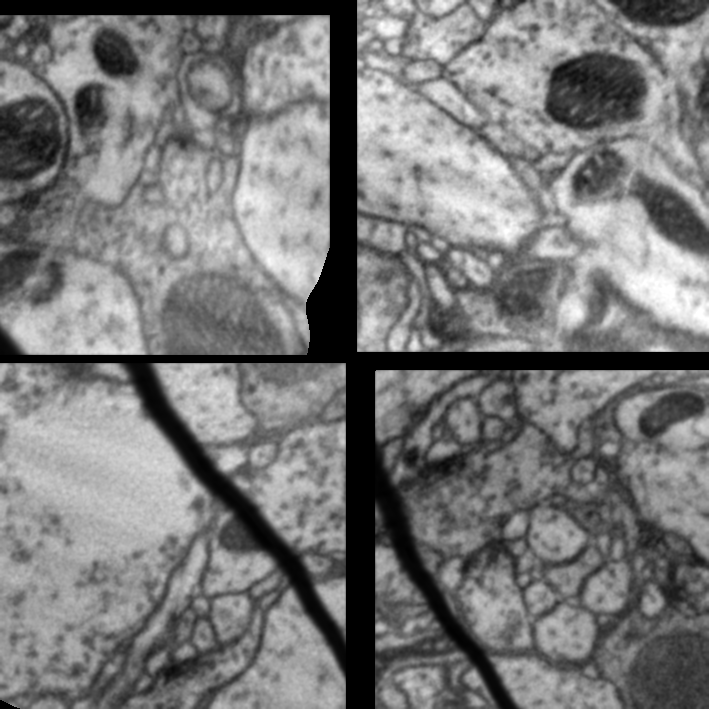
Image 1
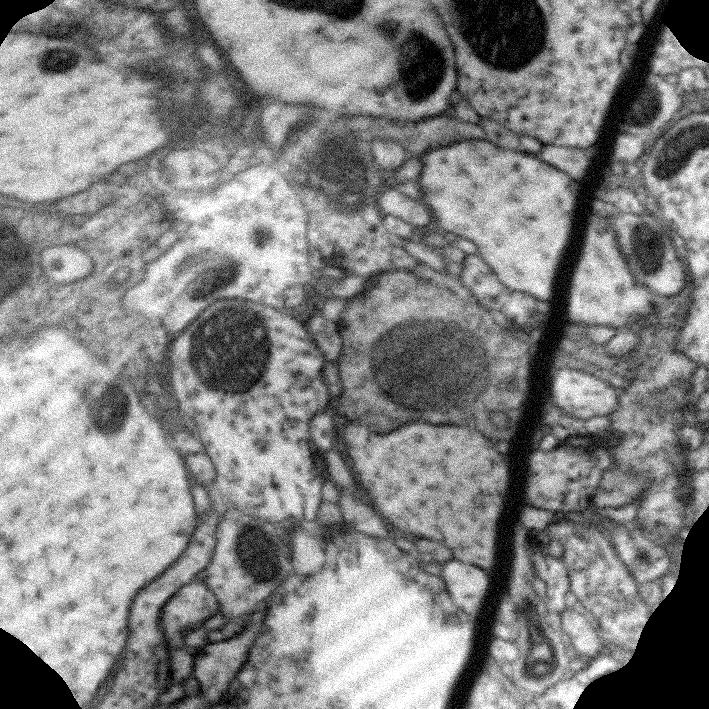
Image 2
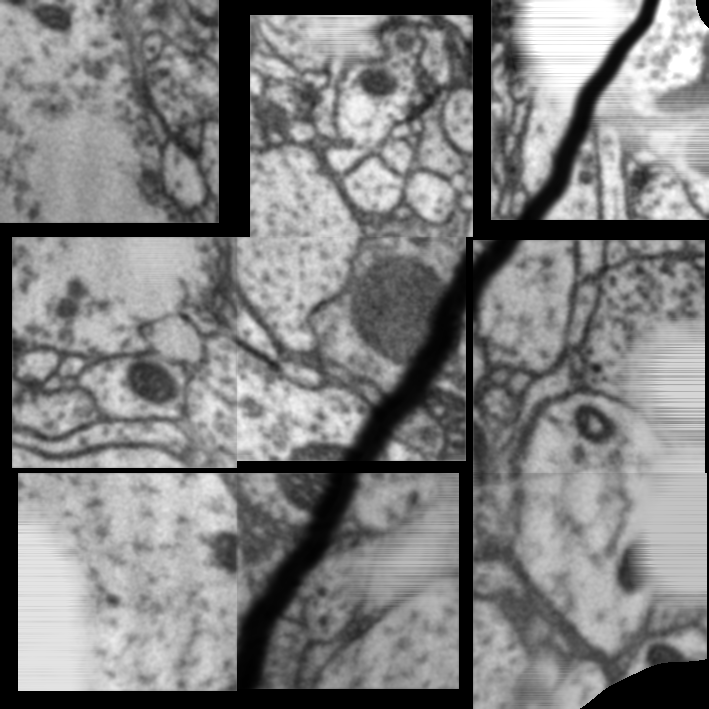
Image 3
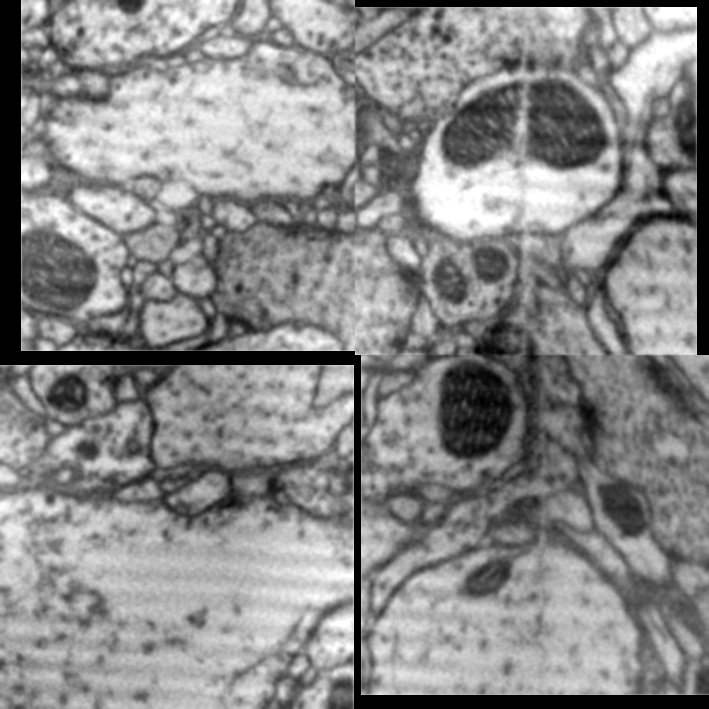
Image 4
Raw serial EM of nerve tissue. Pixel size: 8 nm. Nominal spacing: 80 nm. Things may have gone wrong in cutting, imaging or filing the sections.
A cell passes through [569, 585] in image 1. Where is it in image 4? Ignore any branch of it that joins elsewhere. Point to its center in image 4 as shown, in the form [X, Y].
[152, 245]

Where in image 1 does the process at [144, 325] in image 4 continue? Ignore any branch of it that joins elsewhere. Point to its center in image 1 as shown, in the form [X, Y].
[566, 635]

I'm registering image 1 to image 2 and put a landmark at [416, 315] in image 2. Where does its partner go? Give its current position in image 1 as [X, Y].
[366, 300]

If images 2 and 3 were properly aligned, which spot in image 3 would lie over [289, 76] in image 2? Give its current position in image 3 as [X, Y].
[553, 536]

